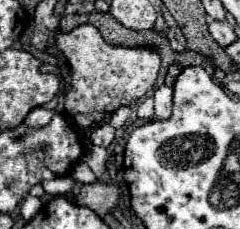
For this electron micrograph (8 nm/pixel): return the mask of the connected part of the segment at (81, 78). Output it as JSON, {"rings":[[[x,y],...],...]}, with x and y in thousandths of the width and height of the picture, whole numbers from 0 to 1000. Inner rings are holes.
{"rings":[[[329,109],[288,144],[238,153],[238,205],[296,284],[296,397],[329,406],[329,493],[446,485],[563,459],[646,371],[663,319],[663,240],[646,214],[529,214],[446,197],[388,109]]]}

